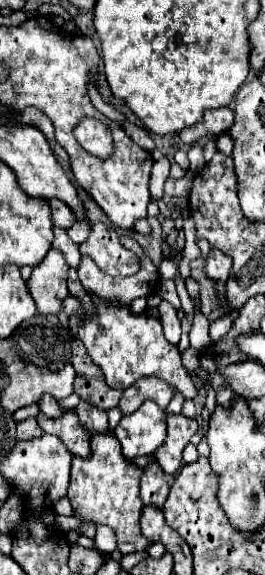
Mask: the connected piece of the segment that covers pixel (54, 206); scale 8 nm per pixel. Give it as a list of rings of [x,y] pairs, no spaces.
[[[49,200],[51,206],[51,216],[53,216],[53,224],[61,226],[61,228],[69,228],[71,224],[75,224],[73,212],[69,212],[69,208],[65,206],[65,202],[61,200]]]

